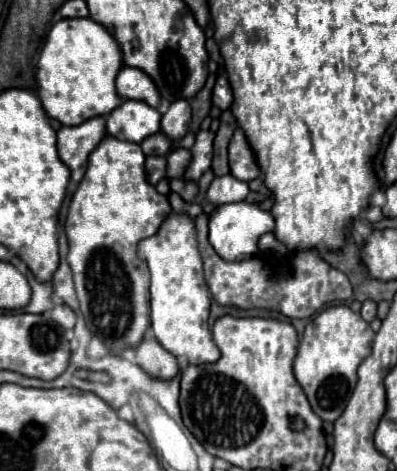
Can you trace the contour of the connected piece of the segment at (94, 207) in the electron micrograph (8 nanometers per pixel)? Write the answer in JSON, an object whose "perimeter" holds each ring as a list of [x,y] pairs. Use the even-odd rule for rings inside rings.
{"perimeter":[[[107,135],[89,155],[87,173],[69,205],[65,231],[69,239],[67,263],[73,271],[81,313],[89,331],[113,355],[137,347],[151,325],[149,269],[137,257],[137,245],[141,239],[153,237],[169,213],[171,205],[167,197],[159,195],[145,179],[145,155],[141,147]]]}

